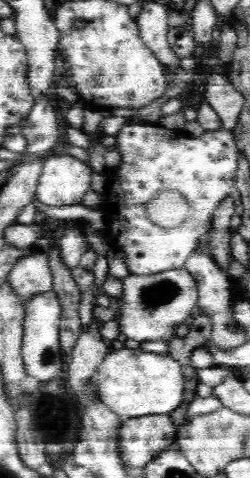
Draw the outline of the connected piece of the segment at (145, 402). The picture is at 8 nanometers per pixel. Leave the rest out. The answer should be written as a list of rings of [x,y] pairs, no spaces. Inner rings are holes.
[[[124,346],[106,354],[96,371],[99,397],[121,418],[169,415],[184,400],[182,367],[169,354],[159,355]]]

